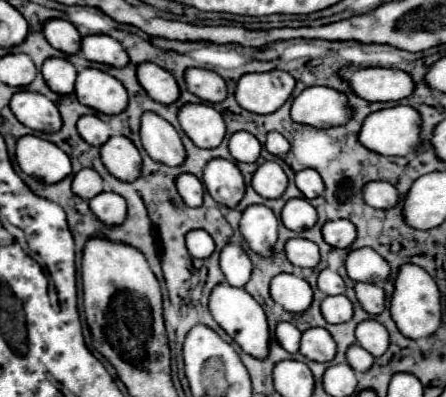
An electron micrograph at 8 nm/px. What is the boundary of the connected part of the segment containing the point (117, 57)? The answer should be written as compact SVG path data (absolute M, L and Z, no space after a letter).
M105 34L85 36L81 44L81 52L91 62L107 64L113 68L129 66L129 56L125 54L125 48L115 38L105 36Z

